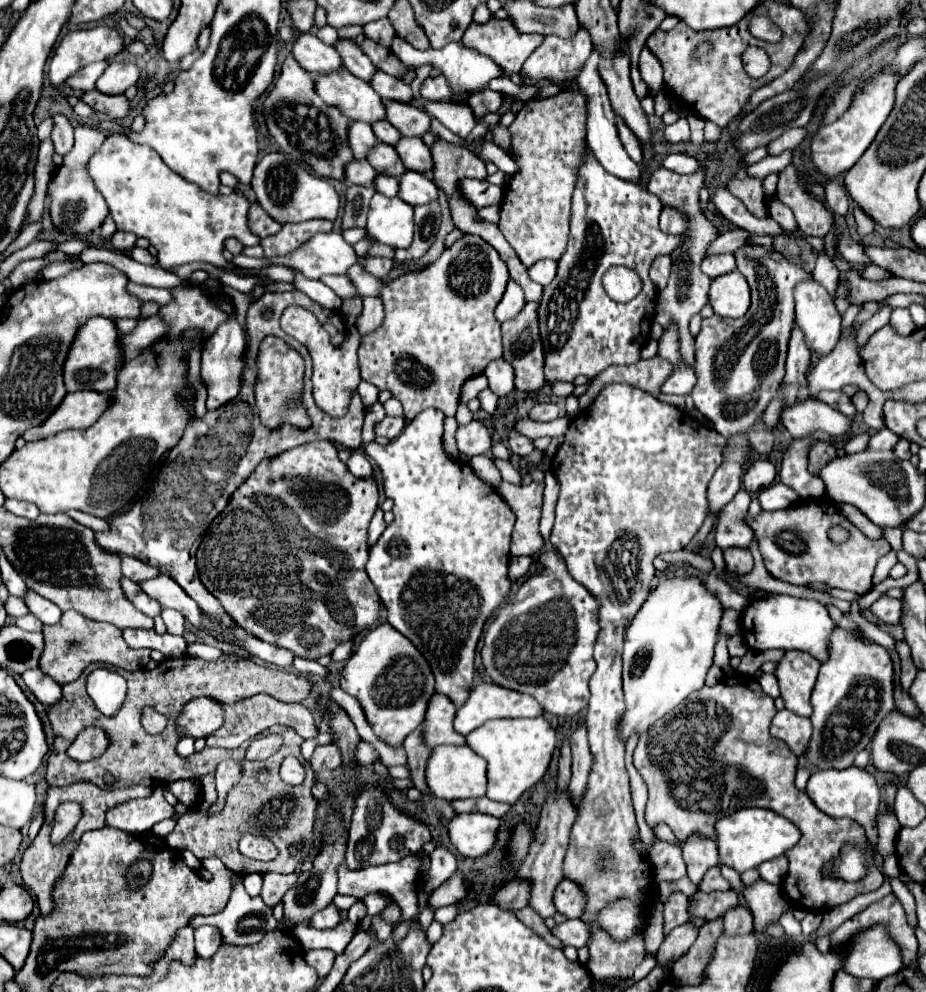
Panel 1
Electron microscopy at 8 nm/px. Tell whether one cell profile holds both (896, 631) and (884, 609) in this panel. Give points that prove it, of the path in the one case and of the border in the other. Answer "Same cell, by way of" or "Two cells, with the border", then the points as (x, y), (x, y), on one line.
Two cells, with the border (869, 611), (872, 612), (872, 614), (874, 614), (876, 618), (880, 618), (882, 622), (886, 622), (886, 624), (900, 623)

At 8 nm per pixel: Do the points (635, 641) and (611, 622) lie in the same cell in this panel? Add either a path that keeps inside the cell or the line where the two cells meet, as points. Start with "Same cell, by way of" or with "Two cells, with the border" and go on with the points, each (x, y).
Two cells, with the border (623, 679), (622, 649), (625, 640), (625, 629), (629, 621), (632, 621), (632, 618), (636, 615), (636, 612), (640, 611), (646, 599)

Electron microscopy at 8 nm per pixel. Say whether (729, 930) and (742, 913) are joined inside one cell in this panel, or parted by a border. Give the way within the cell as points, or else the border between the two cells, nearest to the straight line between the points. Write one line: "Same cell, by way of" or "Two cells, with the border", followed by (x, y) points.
Same cell, by way of (735, 920)

